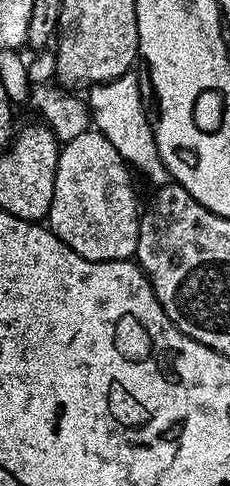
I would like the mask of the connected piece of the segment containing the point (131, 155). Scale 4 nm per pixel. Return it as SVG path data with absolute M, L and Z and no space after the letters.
M130 71L105 84L89 87L86 92L86 103L90 120L95 131L101 132L106 142L110 142L114 150L118 150L129 169L137 173L140 171L152 186L170 184L173 183L173 179L158 154L154 124L150 119L149 109L148 112L144 109L144 96L140 93L140 80L136 75L135 71Z

